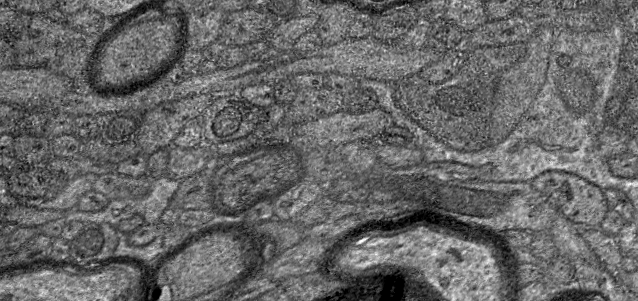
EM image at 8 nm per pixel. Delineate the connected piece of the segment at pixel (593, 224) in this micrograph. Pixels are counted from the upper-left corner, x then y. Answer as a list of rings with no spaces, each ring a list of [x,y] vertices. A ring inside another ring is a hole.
[[[547,171],[534,178],[530,184],[535,190],[544,194],[559,213],[578,228],[599,228],[608,212],[603,190],[575,174]]]

